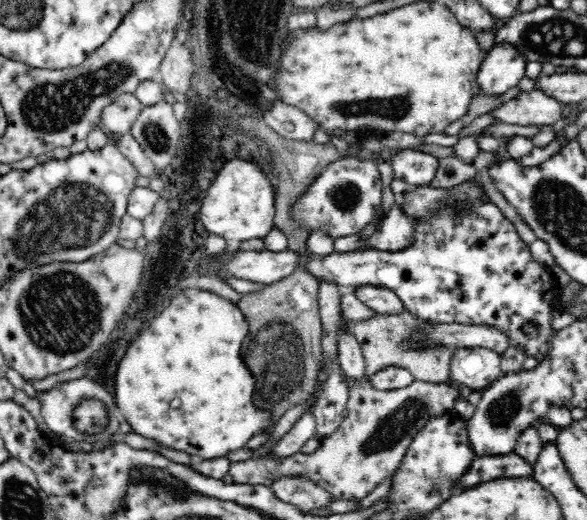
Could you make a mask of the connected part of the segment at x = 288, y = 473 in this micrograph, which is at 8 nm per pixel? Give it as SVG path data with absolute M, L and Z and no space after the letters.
M368 377L364 378L354 390L350 390L345 406L348 415L334 432L319 440L313 452L250 458L232 463L228 474L233 476L235 483L266 487L281 478L304 478L304 481L320 486L334 502L358 502L391 478L420 427L430 417L452 410L458 397L458 389L445 383L414 380L410 386L384 391L376 390Z

